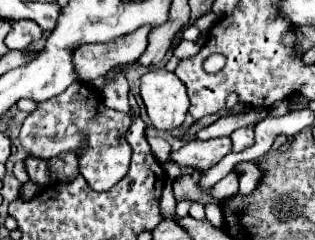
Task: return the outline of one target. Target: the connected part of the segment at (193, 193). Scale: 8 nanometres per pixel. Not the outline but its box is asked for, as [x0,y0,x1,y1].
[174,173,214,203]

